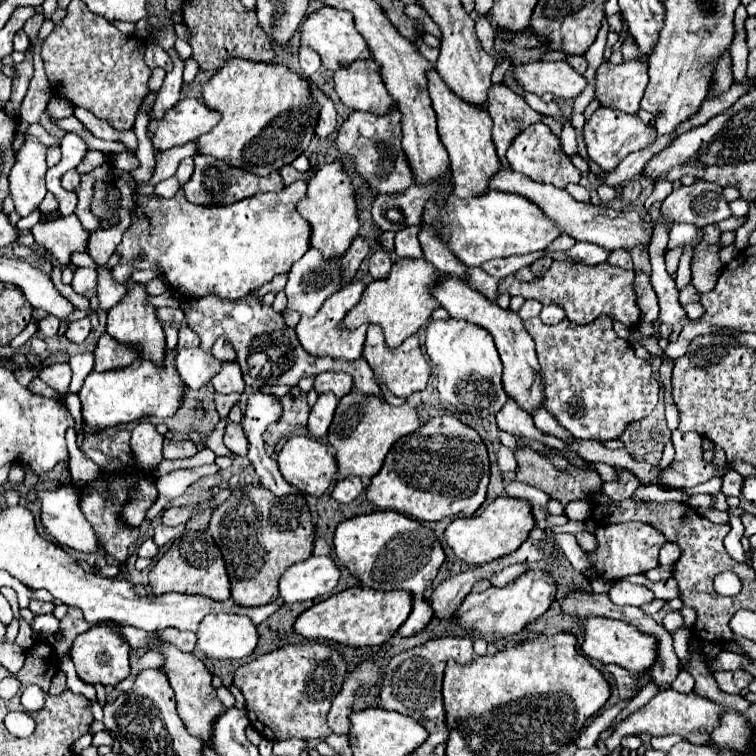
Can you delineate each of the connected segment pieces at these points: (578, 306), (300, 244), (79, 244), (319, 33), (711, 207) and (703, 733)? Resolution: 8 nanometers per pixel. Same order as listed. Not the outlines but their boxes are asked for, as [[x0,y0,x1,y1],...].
[[497,260,639,326],[117,180,311,300],[31,214,89,266],[299,6,371,72],[661,182,729,228],[605,688,725,752]]

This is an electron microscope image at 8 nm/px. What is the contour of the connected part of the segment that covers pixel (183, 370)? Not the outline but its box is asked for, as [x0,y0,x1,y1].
[175,348,221,390]

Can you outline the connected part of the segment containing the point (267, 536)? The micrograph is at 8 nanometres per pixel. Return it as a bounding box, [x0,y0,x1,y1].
[209,486,313,606]

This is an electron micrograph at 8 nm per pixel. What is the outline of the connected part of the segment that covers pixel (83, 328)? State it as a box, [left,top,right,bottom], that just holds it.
[65,318,91,342]

